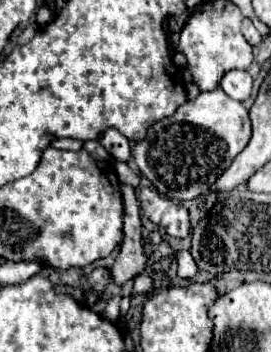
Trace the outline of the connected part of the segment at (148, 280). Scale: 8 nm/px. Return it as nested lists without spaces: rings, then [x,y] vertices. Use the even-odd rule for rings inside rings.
[[[139,275],[133,283],[133,293],[131,295],[143,295],[143,293],[149,293],[153,291],[153,285],[155,285],[155,277],[153,275]]]

